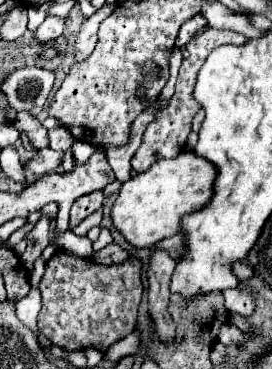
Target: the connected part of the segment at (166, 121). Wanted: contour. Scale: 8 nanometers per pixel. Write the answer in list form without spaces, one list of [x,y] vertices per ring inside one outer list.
[[[206,29],[196,41],[192,41],[192,43],[188,45],[188,53],[190,53],[190,55],[182,61],[180,75],[178,75],[178,81],[176,81],[176,91],[174,91],[174,95],[170,97],[170,101],[168,101],[164,107],[160,107],[158,103],[148,103],[148,105],[144,105],[146,111],[156,109],[156,117],[154,117],[154,121],[146,127],[144,137],[142,137],[142,145],[140,145],[140,149],[136,151],[136,155],[132,157],[132,169],[134,169],[134,171],[140,173],[140,171],[148,169],[158,157],[176,157],[176,155],[180,155],[180,153],[184,151],[188,133],[192,131],[192,117],[194,117],[194,115],[198,113],[198,109],[200,109],[200,105],[198,105],[198,103],[194,101],[194,97],[192,97],[192,89],[194,89],[194,83],[196,83],[196,73],[198,73],[198,69],[202,67],[202,63],[206,61],[208,53],[210,53],[212,49],[216,49],[216,47],[220,47],[220,45],[224,45],[224,43],[242,45],[242,43],[246,43],[246,41],[248,41],[248,39],[246,39],[242,33],[236,33],[236,31]]]

